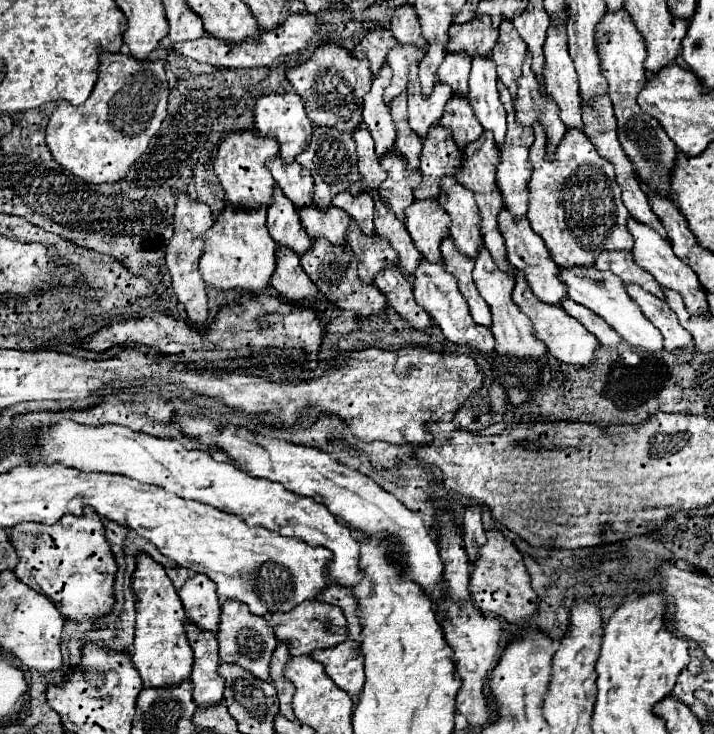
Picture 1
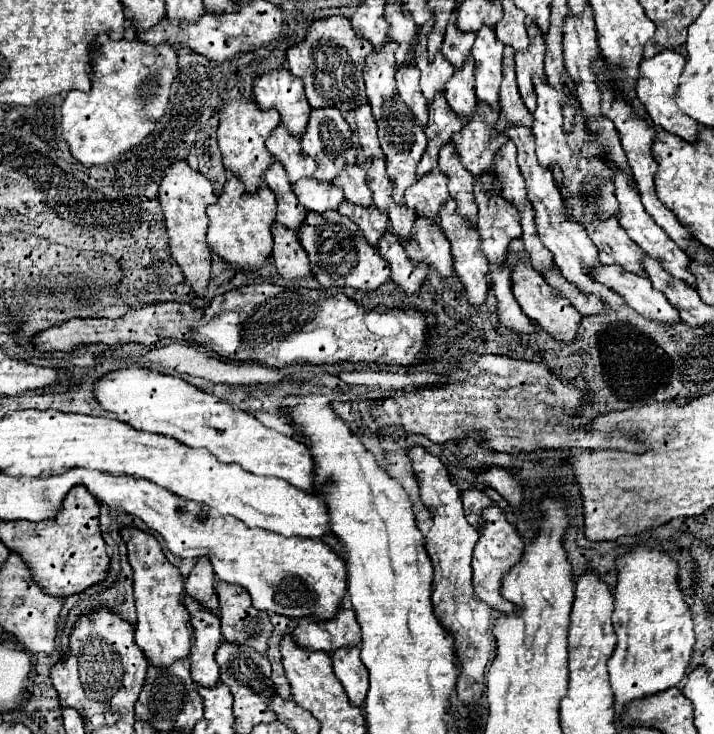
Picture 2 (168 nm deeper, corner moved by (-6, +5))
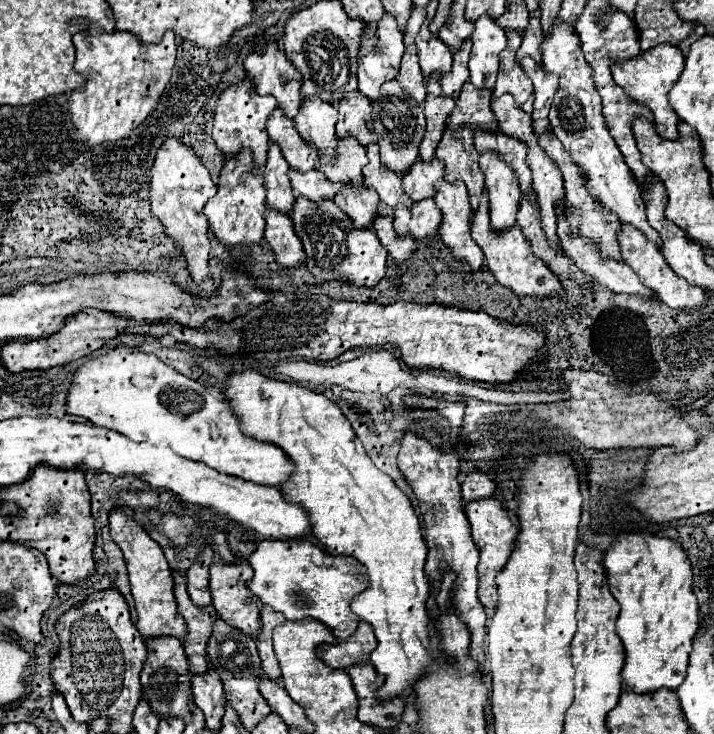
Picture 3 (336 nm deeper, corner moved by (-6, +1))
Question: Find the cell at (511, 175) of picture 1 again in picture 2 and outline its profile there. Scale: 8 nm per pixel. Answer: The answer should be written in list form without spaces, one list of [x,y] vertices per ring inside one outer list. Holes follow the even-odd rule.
[[[503,52],[503,82],[501,82],[501,112],[499,112],[499,122],[497,128],[501,134],[509,126],[533,126],[533,116],[531,112],[523,106],[523,100],[517,90],[515,82],[515,68],[513,68],[513,54],[515,52]]]

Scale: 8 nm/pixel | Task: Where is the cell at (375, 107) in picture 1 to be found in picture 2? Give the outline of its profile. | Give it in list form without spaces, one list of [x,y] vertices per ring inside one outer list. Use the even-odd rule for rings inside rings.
[[[387,42],[383,50],[369,54],[365,68],[363,68],[363,78],[367,86],[367,98],[373,108],[375,120],[381,118],[383,104],[389,102],[395,96],[395,54],[397,46],[395,42]]]

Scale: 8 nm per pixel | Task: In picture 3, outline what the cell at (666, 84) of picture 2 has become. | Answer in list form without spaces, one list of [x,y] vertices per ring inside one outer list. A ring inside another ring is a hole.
[[[661,44],[661,46],[655,46],[647,52],[641,52],[637,54],[635,58],[629,58],[625,62],[617,62],[611,66],[611,74],[615,78],[615,82],[631,96],[635,98],[637,102],[645,104],[653,116],[655,116],[655,126],[657,126],[657,132],[663,136],[663,138],[669,138],[669,140],[675,140],[679,138],[679,132],[677,132],[677,114],[675,110],[669,106],[669,100],[667,100],[667,94],[669,90],[673,88],[673,84],[677,82],[677,78],[681,76],[683,72],[683,66],[685,66],[685,58],[681,54],[681,50],[677,46],[669,46],[669,44]]]

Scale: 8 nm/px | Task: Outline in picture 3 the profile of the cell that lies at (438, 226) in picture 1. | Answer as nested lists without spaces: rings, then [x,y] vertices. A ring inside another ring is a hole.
[[[417,158],[411,168],[403,174],[403,190],[411,196],[413,202],[431,198],[433,196],[433,184],[443,178],[445,166],[439,162],[439,158],[431,158],[425,162],[423,158]]]

